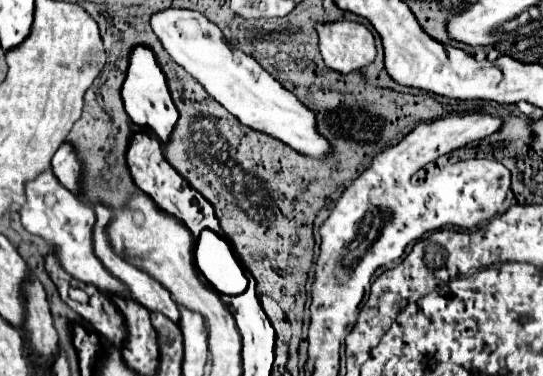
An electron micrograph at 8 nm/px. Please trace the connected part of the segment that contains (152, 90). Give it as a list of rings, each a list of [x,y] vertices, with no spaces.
[[[136,47],[132,51],[128,77],[122,87],[122,99],[124,99],[126,113],[130,115],[130,121],[134,125],[138,125],[140,129],[148,129],[148,133],[152,133],[162,145],[166,145],[170,141],[172,129],[178,121],[178,109],[172,103],[172,97],[170,97],[170,91],[166,85],[166,77],[148,47]]]

